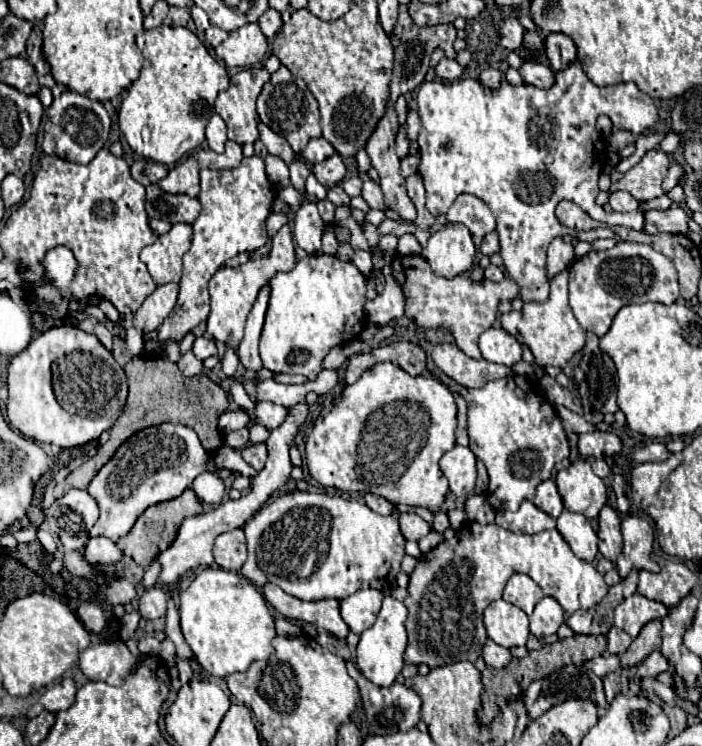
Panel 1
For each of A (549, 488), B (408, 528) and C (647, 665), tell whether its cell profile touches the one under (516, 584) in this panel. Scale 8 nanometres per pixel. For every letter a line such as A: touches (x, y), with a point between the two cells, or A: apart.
A: apart
B: apart
C: apart

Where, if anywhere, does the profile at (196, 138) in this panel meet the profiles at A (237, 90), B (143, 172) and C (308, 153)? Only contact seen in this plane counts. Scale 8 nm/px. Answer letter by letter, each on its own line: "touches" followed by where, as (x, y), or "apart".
A: touches (219, 92)
B: touches (154, 161)
C: apart

